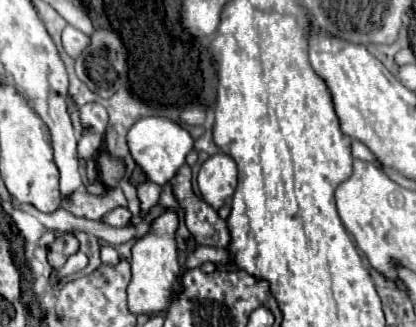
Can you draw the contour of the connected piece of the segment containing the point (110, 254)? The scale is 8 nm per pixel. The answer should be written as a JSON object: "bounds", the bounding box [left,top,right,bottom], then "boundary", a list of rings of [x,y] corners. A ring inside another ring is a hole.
{"bounds":[101,246,119,266],"boundary":[[[105,246],[105,248],[101,248],[101,260],[103,260],[103,264],[109,264],[109,266],[115,266],[115,264],[119,264],[119,252],[113,248],[113,246]]]}

